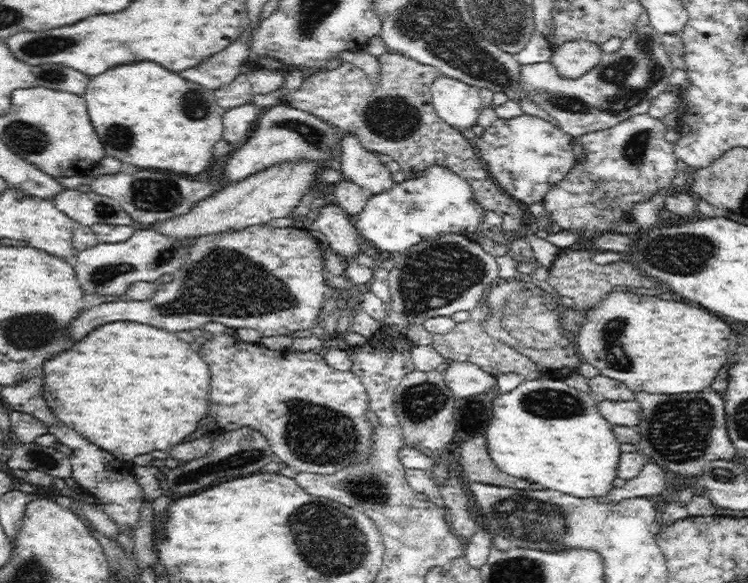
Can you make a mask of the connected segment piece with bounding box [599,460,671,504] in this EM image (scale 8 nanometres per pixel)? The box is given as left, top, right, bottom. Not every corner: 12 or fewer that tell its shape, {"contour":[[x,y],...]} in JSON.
{"contour":[[647,460],[637,477],[605,498],[616,504],[628,498],[662,495],[671,474]]}

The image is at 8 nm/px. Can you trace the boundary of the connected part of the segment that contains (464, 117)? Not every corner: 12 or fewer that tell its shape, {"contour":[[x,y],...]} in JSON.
{"contour":[[441,75],[431,89],[437,115],[474,127],[480,92]]}

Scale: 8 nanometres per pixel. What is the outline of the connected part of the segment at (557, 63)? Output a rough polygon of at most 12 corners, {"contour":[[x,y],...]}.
{"contour":[[588,40],[554,46],[551,63],[563,78],[598,66],[601,46]]}

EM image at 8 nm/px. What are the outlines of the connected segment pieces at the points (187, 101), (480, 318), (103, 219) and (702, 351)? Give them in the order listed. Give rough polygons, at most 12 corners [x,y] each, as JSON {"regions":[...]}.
{"regions":[[[154,62],[92,78],[106,156],[196,176],[223,138],[215,90]],[[487,298],[431,347],[495,375],[538,379],[531,358],[493,339],[482,324]],[[62,189],[54,206],[78,224],[134,225],[118,201]],[[612,292],[572,348],[635,393],[702,392],[730,326]]]}

